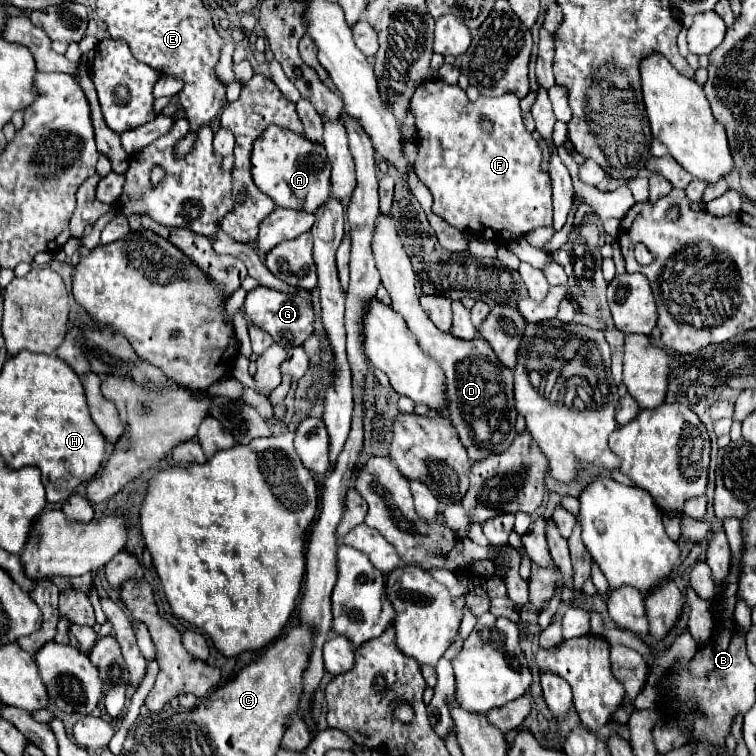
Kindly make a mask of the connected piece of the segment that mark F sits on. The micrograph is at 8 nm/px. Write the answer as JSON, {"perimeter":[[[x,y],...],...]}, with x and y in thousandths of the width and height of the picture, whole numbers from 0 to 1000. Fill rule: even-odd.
{"perimeter":[[[565,106],[549,119],[544,130],[544,143],[552,156],[554,183],[554,206],[549,217],[557,238],[573,257],[573,280],[578,286],[583,286],[589,294],[594,294],[610,307],[636,307],[636,315],[655,317],[663,323],[692,315],[700,304],[729,299],[729,238],[726,230],[713,225],[716,196],[692,164],[687,130],[681,124],[665,124],[663,130],[634,127],[628,135],[615,135],[615,119],[610,119],[607,111]],[[639,156],[652,164],[649,175],[642,175],[636,169]]]}

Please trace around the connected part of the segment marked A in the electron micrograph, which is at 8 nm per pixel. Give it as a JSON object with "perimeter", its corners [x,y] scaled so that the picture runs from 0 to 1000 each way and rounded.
{"perimeter":[[[356,167],[335,193],[332,228],[340,249],[361,262],[372,275],[417,280],[438,262],[438,214],[425,188],[411,188],[401,177],[372,167]]]}

